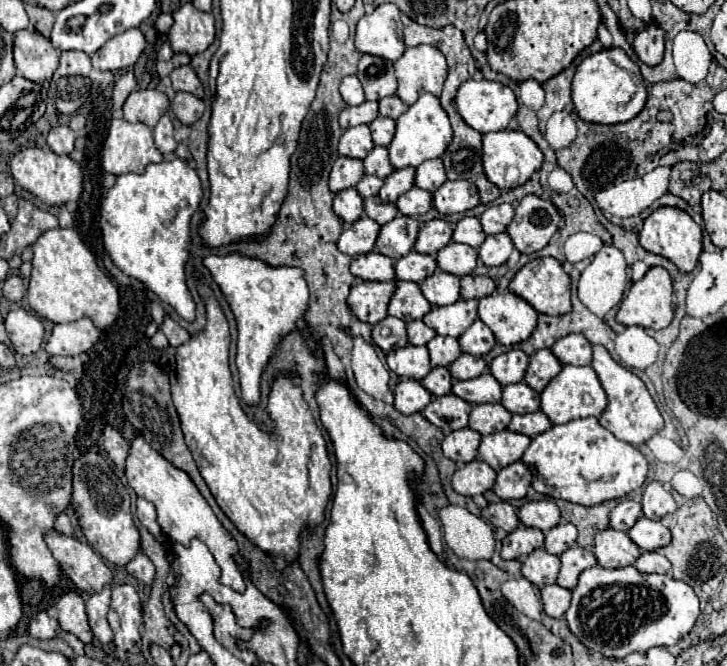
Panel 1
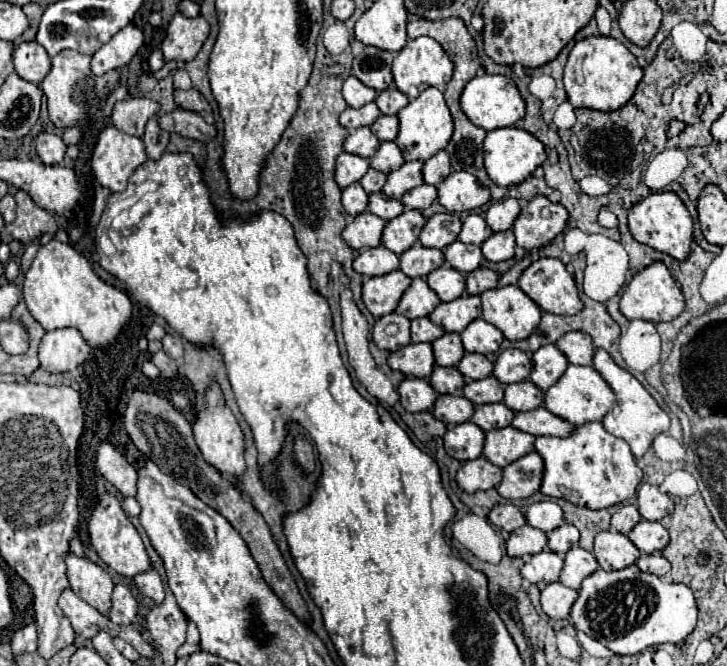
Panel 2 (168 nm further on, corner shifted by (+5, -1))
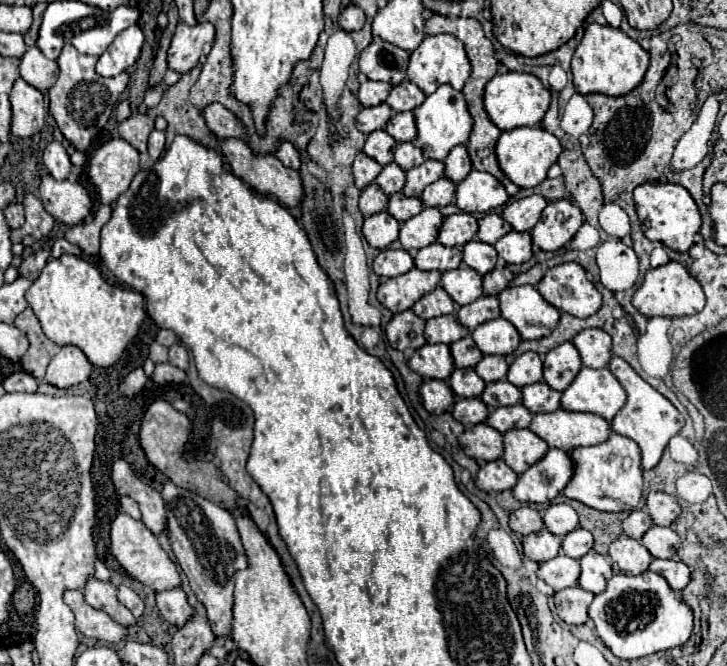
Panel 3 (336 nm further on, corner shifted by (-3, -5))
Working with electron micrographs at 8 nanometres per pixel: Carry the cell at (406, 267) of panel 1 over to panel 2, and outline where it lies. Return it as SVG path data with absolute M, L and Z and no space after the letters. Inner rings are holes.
M414 244L400 256L400 270L410 278L426 278L440 266L444 266L444 254L436 248Z

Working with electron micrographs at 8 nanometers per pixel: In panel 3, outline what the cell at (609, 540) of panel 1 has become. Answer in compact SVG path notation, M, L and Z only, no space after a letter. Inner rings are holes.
M620 536L610 544L610 560L616 572L642 574L652 562L652 554L638 540Z

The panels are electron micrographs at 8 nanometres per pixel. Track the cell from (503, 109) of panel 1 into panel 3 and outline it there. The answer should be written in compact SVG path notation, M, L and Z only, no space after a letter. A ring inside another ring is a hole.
M504 72L496 74L484 92L484 106L490 120L500 130L512 130L522 126L536 126L542 122L548 106L550 106L550 90L542 86L542 82L534 74L524 72Z

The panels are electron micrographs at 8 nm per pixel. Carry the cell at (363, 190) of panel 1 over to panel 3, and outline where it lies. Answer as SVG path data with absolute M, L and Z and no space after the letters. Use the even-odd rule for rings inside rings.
M390 162L382 168L382 172L378 174L376 178L376 184L390 196L390 194L396 194L404 188L404 182L406 182L406 172L396 164L396 162Z

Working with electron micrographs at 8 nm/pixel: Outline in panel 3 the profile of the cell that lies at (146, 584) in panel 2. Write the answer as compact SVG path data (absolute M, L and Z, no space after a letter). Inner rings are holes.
M172 588L172 590L158 592L156 594L156 604L158 604L164 620L168 620L174 626L184 626L194 616L194 608L190 606L182 588Z

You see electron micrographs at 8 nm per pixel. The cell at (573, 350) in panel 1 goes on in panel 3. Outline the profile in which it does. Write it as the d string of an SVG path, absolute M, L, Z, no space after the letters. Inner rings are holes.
M602 328L582 330L574 340L582 356L582 364L590 368L606 368L612 358L612 338Z

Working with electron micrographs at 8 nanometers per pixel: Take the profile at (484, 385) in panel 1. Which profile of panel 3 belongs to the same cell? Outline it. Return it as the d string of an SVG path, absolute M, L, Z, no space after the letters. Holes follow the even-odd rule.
M498 380L486 384L486 390L482 392L482 402L488 404L490 408L500 408L500 406L512 406L522 402L522 390L508 380Z

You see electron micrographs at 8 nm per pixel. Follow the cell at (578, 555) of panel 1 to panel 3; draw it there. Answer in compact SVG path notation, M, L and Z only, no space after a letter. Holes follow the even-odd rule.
M590 550L586 556L580 558L580 564L582 564L582 574L578 586L594 594L604 592L606 582L612 578L610 562L604 556L600 556L596 550Z

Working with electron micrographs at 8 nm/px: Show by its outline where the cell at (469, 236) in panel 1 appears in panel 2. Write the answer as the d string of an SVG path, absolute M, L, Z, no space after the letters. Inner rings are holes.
M470 214L462 222L462 230L458 234L458 240L464 242L464 244L476 244L476 246L480 246L490 234L492 234L492 230L488 230L484 218L478 216L478 214Z

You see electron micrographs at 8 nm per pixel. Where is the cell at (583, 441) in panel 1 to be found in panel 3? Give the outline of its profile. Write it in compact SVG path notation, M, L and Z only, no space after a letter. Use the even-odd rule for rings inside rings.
M612 432L608 442L590 448L574 448L570 450L570 456L576 470L572 480L564 488L566 498L578 500L602 512L632 512L638 506L642 498L642 466L640 448L634 440Z

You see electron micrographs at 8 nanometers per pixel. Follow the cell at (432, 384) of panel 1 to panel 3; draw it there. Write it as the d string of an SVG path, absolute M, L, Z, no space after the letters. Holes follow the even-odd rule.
M456 368L450 376L450 388L458 398L478 398L484 392L486 382L474 372L474 368L460 370Z

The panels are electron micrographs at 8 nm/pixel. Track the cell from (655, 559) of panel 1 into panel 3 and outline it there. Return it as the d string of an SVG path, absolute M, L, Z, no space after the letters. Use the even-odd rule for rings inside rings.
M654 560L650 564L650 570L664 576L668 586L672 590L684 590L690 582L690 568L680 560Z

